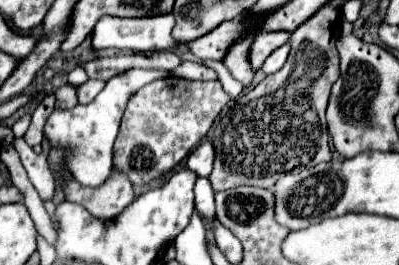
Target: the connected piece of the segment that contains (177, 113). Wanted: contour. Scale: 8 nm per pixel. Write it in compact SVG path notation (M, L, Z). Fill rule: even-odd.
M171 76L155 80L141 88L123 114L121 128L113 146L113 168L123 172L133 186L149 184L161 174L173 170L205 138L215 118L221 114L229 96L219 80L191 82L179 88L181 80ZM167 154L167 156L165 156Z

